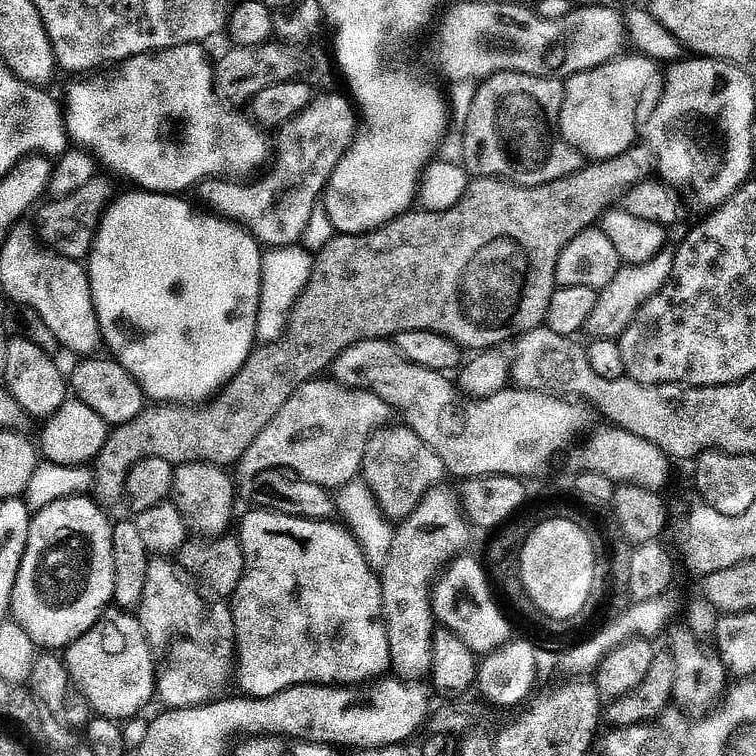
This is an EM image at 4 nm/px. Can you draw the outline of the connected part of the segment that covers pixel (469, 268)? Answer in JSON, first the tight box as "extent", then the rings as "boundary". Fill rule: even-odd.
{"extent":[91,159,641,506],"boundary":[[[628,159],[592,162],[574,176],[537,188],[519,188],[503,180],[476,178],[469,183],[458,206],[450,210],[409,210],[383,228],[362,236],[334,235],[322,251],[315,253],[309,282],[288,316],[286,331],[276,343],[257,347],[240,373],[220,389],[211,403],[185,410],[152,406],[138,414],[138,418],[115,425],[109,431],[106,446],[102,446],[94,461],[91,491],[96,492],[95,499],[104,506],[115,500],[123,501],[130,470],[138,462],[155,456],[173,466],[212,464],[228,470],[231,464],[239,465],[254,438],[274,422],[288,399],[309,380],[323,377],[332,363],[358,342],[388,340],[399,332],[422,330],[442,334],[462,350],[485,350],[545,327],[550,298],[557,290],[556,263],[562,250],[580,232],[593,227],[614,199],[617,201],[641,183],[639,166]]]}

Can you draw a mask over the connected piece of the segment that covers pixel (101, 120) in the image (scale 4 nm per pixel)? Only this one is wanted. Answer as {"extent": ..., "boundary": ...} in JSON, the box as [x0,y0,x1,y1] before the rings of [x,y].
{"extent":[66,44,264,194],"boundary":[[[183,44],[167,48],[161,52],[153,52],[147,56],[135,56],[117,64],[111,70],[101,71],[91,78],[84,78],[81,84],[72,84],[68,88],[68,108],[66,104],[66,123],[68,125],[68,139],[73,145],[79,146],[85,152],[91,152],[93,157],[101,165],[104,164],[112,172],[117,172],[120,176],[125,176],[128,180],[133,180],[137,189],[145,192],[155,192],[157,194],[184,194],[187,188],[195,189],[197,185],[205,180],[213,178],[244,178],[247,172],[252,172],[259,166],[264,158],[264,136],[263,131],[246,120],[235,120],[232,116],[223,116],[220,112],[212,109],[214,101],[214,68],[204,57],[205,49],[199,44]]]}

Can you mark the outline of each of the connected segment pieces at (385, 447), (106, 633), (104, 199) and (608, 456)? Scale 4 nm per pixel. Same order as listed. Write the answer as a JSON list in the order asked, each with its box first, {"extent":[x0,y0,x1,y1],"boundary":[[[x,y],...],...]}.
[{"extent":[362,426,446,522],"boundary":[[[385,426],[368,438],[368,445],[364,450],[362,480],[368,483],[367,491],[376,499],[376,504],[385,517],[389,521],[399,522],[417,508],[431,488],[441,487],[445,483],[446,473],[442,458],[438,458],[438,454],[434,454],[434,450],[430,450],[430,446],[426,446],[426,442],[422,442],[416,434],[407,430],[395,432],[392,426]]]},{"extent":[62,614,158,722],"boundary":[[[116,614],[111,618],[99,620],[82,638],[78,638],[63,653],[62,659],[68,670],[68,678],[73,689],[84,695],[84,700],[93,708],[97,717],[115,722],[125,722],[131,716],[136,716],[147,706],[158,692],[158,676],[152,673],[153,653],[140,629],[140,621],[132,614]]]},{"extent":[36,178,113,261],"boundary":[[[103,178],[92,180],[82,186],[82,190],[74,190],[74,194],[69,196],[49,199],[49,204],[36,216],[36,232],[41,240],[39,243],[66,260],[87,261],[92,243],[96,241],[96,231],[100,229],[100,222],[113,199],[112,188]]]},{"extent":[583,426,673,493],"boundary":[[[615,426],[603,427],[587,437],[589,440],[584,448],[583,467],[597,472],[602,478],[617,486],[645,488],[650,492],[663,493],[663,488],[668,484],[668,475],[672,472],[671,466],[673,467],[670,457],[658,450],[654,442],[646,442],[646,438],[638,438],[636,434],[630,434]]]}]

